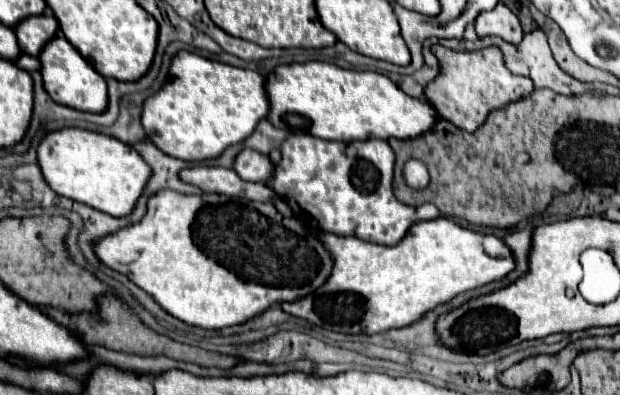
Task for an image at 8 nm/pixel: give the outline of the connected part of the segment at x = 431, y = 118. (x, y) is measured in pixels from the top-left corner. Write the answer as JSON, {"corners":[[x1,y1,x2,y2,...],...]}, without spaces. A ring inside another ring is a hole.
{"corners":[[309,61,279,65,267,77,271,103,269,121,289,133,311,133,327,141,355,139,409,139,435,127,437,111,423,99,413,99,389,77,373,71,341,69,333,63]]}

